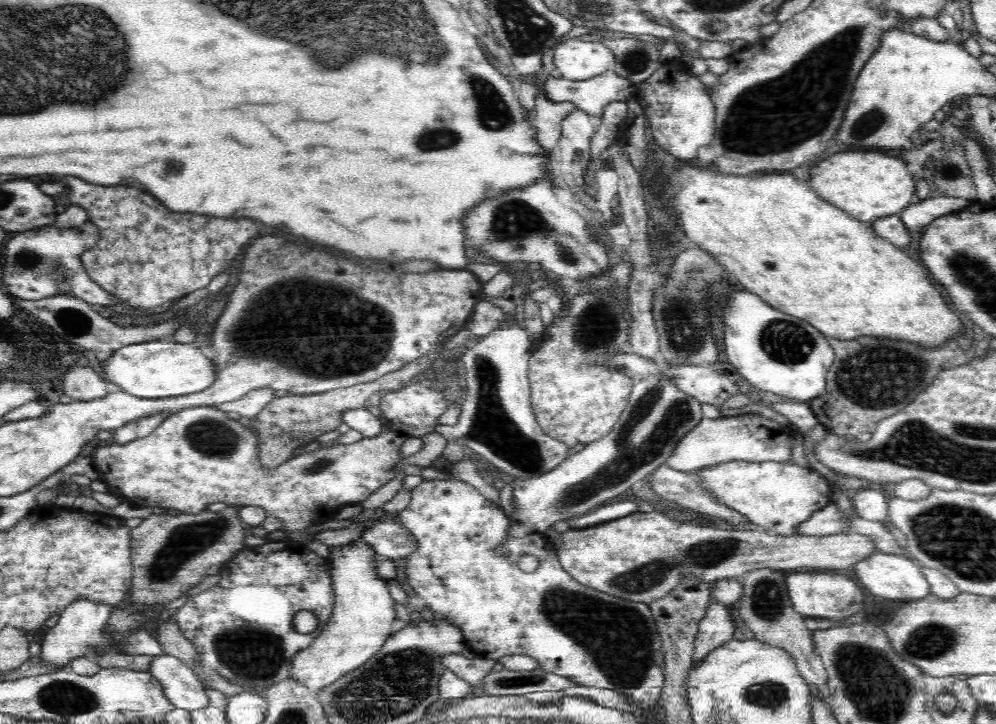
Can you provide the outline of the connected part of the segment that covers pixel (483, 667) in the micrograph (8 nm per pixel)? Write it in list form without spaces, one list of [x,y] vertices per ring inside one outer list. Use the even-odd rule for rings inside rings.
[[[448,654],[442,658],[444,668],[457,673],[462,680],[466,680],[472,687],[478,687],[486,678],[488,672],[492,672],[497,661],[482,657],[468,659],[461,654]]]

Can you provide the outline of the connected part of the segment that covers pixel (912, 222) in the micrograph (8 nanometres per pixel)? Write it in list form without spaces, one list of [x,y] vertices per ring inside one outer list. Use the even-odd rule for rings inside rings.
[[[938,193],[936,197],[929,195],[927,199],[908,206],[900,212],[900,216],[906,228],[911,233],[918,234],[939,216],[962,210],[970,205],[965,198],[954,198]]]

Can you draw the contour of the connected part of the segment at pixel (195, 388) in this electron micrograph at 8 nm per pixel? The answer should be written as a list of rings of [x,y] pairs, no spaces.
[[[168,339],[132,344],[100,362],[106,379],[117,389],[138,398],[166,398],[202,392],[216,380],[216,367],[206,350],[193,343],[180,344]]]

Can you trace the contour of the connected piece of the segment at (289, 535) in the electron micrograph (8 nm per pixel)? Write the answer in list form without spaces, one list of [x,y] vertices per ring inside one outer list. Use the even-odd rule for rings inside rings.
[[[418,378],[400,390],[385,392],[381,398],[379,407],[382,411],[380,419],[383,421],[385,429],[381,431],[378,436],[372,437],[371,439],[363,437],[358,442],[352,444],[326,445],[315,451],[288,459],[286,462],[279,464],[273,469],[262,467],[262,465],[260,465],[257,439],[254,431],[250,427],[242,425],[238,420],[228,417],[226,412],[220,410],[220,407],[215,408],[214,406],[197,406],[185,408],[176,413],[171,413],[166,420],[163,420],[162,424],[160,424],[158,428],[154,428],[154,430],[152,430],[152,434],[141,439],[134,439],[132,442],[124,444],[112,443],[111,445],[106,444],[105,446],[97,446],[92,451],[90,458],[93,468],[99,474],[99,479],[105,482],[112,494],[121,500],[126,500],[136,506],[158,506],[166,510],[174,508],[174,510],[179,510],[181,513],[192,514],[198,514],[199,512],[206,511],[206,508],[208,508],[210,504],[214,504],[214,502],[224,502],[227,506],[258,506],[267,512],[267,516],[272,516],[283,522],[283,528],[281,533],[277,535],[278,537],[307,544],[308,548],[312,549],[315,554],[329,558],[332,552],[331,548],[324,544],[317,544],[316,541],[310,541],[312,540],[312,535],[315,535],[315,531],[329,525],[331,518],[335,517],[336,514],[340,512],[340,509],[344,508],[345,505],[361,503],[363,500],[366,500],[372,492],[376,492],[380,486],[384,486],[386,482],[394,480],[394,471],[392,470],[394,470],[394,466],[396,466],[396,464],[400,464],[400,461],[402,460],[402,454],[400,454],[400,447],[402,444],[406,442],[407,438],[418,438],[420,436],[424,436],[424,434],[436,432],[438,418],[448,410],[448,400],[446,400],[446,396],[444,396],[444,392],[442,392],[441,389],[436,390],[431,387],[430,383],[426,383],[423,379]]]

